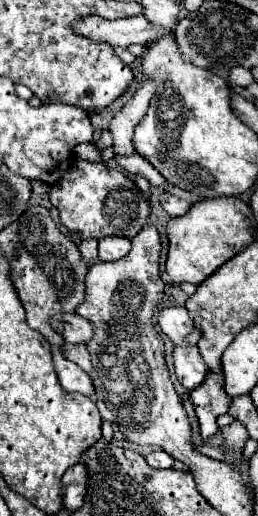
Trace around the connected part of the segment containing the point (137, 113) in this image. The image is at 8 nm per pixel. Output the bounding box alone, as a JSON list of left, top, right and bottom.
[110,80,156,156]

